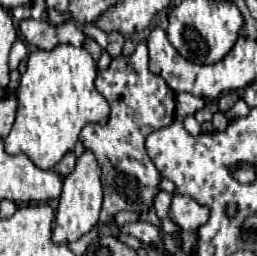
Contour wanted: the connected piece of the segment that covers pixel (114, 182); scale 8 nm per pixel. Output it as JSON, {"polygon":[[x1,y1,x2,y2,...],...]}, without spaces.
{"polygon":[[138,43,136,51,128,57,120,55,112,59,110,67,98,71,96,89,106,97,112,107,110,119,106,125,86,125,80,133,80,141,90,149,100,165,104,203,100,217,116,215,120,211,144,213,154,205,156,195,160,193,160,171,146,155,142,135,148,135,160,127,168,127,174,121,176,95,174,91,148,69,148,49,146,43]]}

